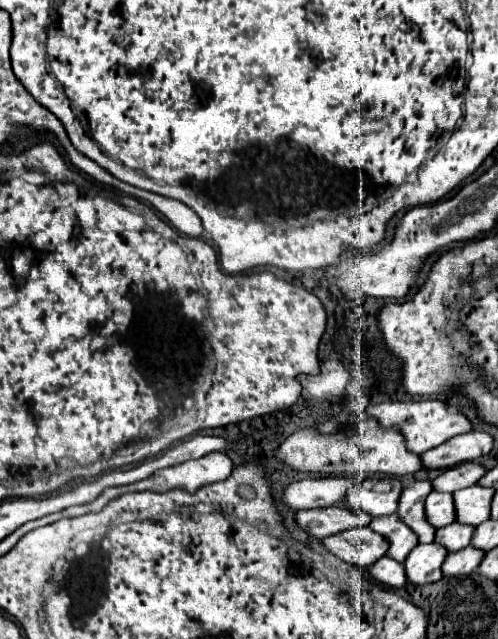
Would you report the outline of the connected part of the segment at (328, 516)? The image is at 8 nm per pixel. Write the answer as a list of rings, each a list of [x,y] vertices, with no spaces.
[[[330,506],[330,508],[318,508],[318,510],[298,510],[296,520],[300,528],[308,530],[316,538],[334,536],[338,532],[344,532],[348,528],[368,526],[372,520],[370,514],[352,514],[348,508]]]

